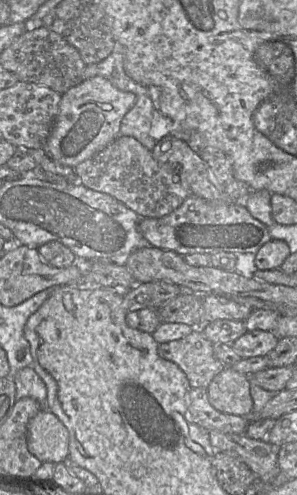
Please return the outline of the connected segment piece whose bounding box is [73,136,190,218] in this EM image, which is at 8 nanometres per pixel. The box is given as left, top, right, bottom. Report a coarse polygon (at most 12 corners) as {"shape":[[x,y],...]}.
{"shape":[[131,136],[73,169],[82,185],[141,218],[190,196],[180,177]]}

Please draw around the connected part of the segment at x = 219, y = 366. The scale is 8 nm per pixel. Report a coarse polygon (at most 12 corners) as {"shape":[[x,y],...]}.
{"shape":[[201,328],[158,344],[191,388],[207,389],[226,367]]}

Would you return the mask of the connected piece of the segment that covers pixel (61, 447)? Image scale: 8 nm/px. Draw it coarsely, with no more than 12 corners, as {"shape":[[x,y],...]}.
{"shape":[[41,409],[27,426],[27,446],[42,463],[69,456],[69,432]]}

